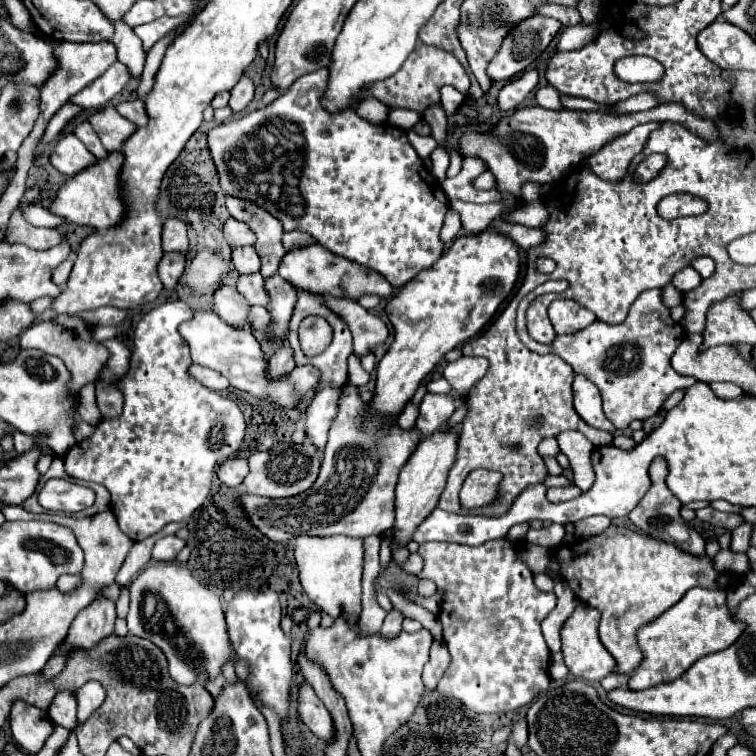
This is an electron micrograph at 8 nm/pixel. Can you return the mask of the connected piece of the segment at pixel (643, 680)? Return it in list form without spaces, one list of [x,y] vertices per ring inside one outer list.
[[[692,588],[678,604],[668,608],[664,614],[654,618],[650,624],[636,632],[638,648],[642,650],[642,664],[628,678],[630,690],[650,688],[648,684],[664,684],[674,682],[682,676],[694,662],[698,662],[706,654],[720,652],[736,642],[742,634],[744,624],[734,622],[730,610],[726,608],[726,592],[724,590],[708,590],[708,588]]]

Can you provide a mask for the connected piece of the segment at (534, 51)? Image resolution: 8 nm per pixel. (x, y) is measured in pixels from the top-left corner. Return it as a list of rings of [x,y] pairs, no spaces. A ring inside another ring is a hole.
[[[540,14],[516,24],[506,34],[498,54],[486,68],[490,80],[508,80],[528,68],[548,48],[560,26],[562,24],[558,20]]]

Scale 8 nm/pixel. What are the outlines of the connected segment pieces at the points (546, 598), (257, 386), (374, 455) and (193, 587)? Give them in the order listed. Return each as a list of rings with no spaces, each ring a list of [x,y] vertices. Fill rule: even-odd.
[[[490,540],[482,546],[464,546],[464,544],[450,544],[450,542],[426,542],[426,544],[420,544],[420,550],[418,550],[424,558],[424,568],[422,572],[418,574],[418,578],[432,578],[438,586],[438,590],[442,592],[444,596],[444,602],[442,602],[442,608],[438,612],[438,618],[442,622],[442,628],[444,628],[444,642],[448,646],[448,652],[452,656],[450,660],[450,666],[446,670],[446,674],[442,676],[442,680],[438,682],[438,692],[446,698],[454,698],[454,700],[460,700],[462,704],[466,704],[466,708],[478,712],[478,714],[504,714],[504,712],[514,712],[526,704],[530,704],[538,694],[540,690],[548,690],[550,686],[550,674],[548,674],[548,660],[550,660],[550,650],[546,648],[546,642],[542,638],[542,632],[540,632],[540,622],[546,618],[546,614],[550,612],[550,608],[556,606],[556,596],[554,592],[542,592],[534,586],[532,582],[532,572],[528,570],[526,564],[522,564],[518,558],[516,558],[516,546],[510,544],[508,540]]]
[[[206,310],[196,312],[190,320],[180,324],[180,334],[188,342],[192,360],[196,364],[202,364],[202,366],[208,366],[208,368],[220,372],[238,390],[250,392],[250,394],[270,400],[270,402],[278,400],[278,404],[272,404],[272,406],[296,408],[298,406],[296,402],[300,400],[300,396],[306,398],[306,392],[310,392],[310,388],[318,380],[318,372],[310,364],[302,366],[302,368],[294,368],[284,380],[266,378],[266,358],[260,350],[258,340],[252,336],[252,332],[226,324],[216,312],[206,312]]]
[[[346,384],[338,400],[338,414],[328,432],[328,444],[324,448],[324,460],[318,480],[314,482],[314,488],[308,488],[306,492],[294,498],[282,498],[282,500],[250,496],[250,494],[242,494],[236,498],[238,506],[246,514],[246,520],[250,520],[250,524],[256,530],[260,530],[268,540],[288,542],[296,536],[334,536],[334,534],[364,538],[370,534],[380,536],[384,530],[394,526],[394,486],[398,482],[400,468],[410,458],[416,444],[420,442],[420,432],[400,430],[396,424],[394,428],[390,428],[388,434],[382,434],[378,428],[372,428],[372,422],[368,422],[366,426],[358,426],[358,422],[362,422],[364,408],[366,404],[360,400],[358,388]]]
[[[174,562],[146,566],[130,584],[128,630],[134,636],[154,642],[168,658],[170,676],[178,684],[194,684],[200,678],[214,678],[220,666],[230,660],[230,640],[220,598],[200,584],[188,568]]]

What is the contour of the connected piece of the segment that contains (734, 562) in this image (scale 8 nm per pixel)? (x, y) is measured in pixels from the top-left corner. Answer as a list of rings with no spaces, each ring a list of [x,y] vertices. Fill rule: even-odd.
[[[720,550],[712,558],[712,564],[714,564],[716,572],[738,572],[738,574],[744,574],[750,568],[746,554],[734,554],[732,550]]]

